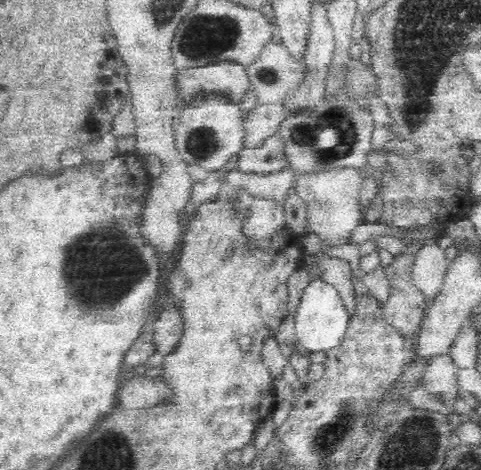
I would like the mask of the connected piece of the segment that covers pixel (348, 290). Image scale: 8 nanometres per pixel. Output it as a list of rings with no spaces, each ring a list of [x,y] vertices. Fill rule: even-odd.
[[[315,254],[319,258],[319,268],[321,271],[321,278],[326,283],[333,285],[335,289],[340,292],[340,298],[342,298],[344,308],[348,311],[349,319],[356,311],[356,294],[354,293],[354,287],[350,279],[352,275],[351,267],[346,261],[342,259],[332,258],[326,254]]]

